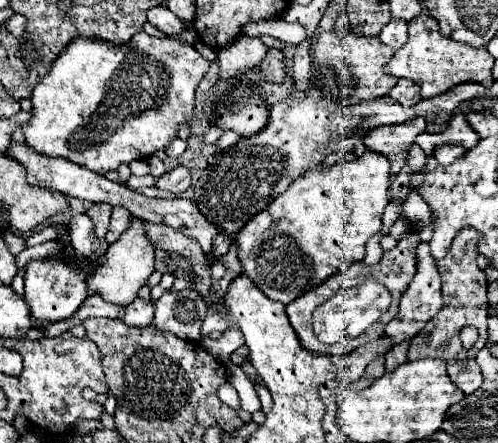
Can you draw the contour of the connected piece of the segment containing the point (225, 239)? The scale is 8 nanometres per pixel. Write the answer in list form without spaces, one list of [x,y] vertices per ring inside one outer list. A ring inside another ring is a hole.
[[[218,233],[214,237],[214,242],[212,245],[212,252],[216,259],[220,258],[226,251],[228,251],[228,245],[230,245],[230,237],[224,235],[224,233]]]

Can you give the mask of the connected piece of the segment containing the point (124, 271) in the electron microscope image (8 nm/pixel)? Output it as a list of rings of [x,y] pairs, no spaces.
[[[134,217],[130,227],[120,235],[120,239],[108,247],[106,263],[102,265],[102,269],[98,269],[98,273],[94,273],[94,277],[90,277],[88,287],[100,293],[106,301],[124,307],[136,299],[140,287],[146,285],[152,271],[154,271],[154,245],[146,233],[146,223]]]

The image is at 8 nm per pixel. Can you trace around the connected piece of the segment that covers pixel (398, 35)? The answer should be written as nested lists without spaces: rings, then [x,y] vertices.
[[[390,19],[380,31],[380,39],[392,49],[402,47],[408,39],[408,23],[402,19]]]

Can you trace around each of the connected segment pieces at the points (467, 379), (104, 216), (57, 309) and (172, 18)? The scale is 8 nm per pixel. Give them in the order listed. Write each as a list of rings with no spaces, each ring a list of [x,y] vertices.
[[[450,365],[450,367],[452,367],[452,371],[448,371],[448,375],[450,375],[452,383],[456,387],[460,387],[466,395],[474,393],[482,385],[482,373],[480,371],[462,371],[460,365],[458,367]]]
[[[94,203],[88,211],[90,219],[94,221],[96,225],[96,235],[102,239],[106,235],[106,229],[108,229],[108,223],[110,223],[110,215],[112,215],[112,207],[106,205],[106,203]]]
[[[30,261],[30,265],[26,265],[24,283],[24,299],[30,307],[32,327],[46,327],[48,323],[72,317],[88,297],[86,281],[82,281],[82,277],[78,277],[78,273],[70,269],[70,265],[62,265],[62,261]]]
[[[164,3],[156,5],[148,11],[148,23],[152,23],[154,27],[158,27],[160,31],[164,31],[168,35],[182,31],[182,21]]]

